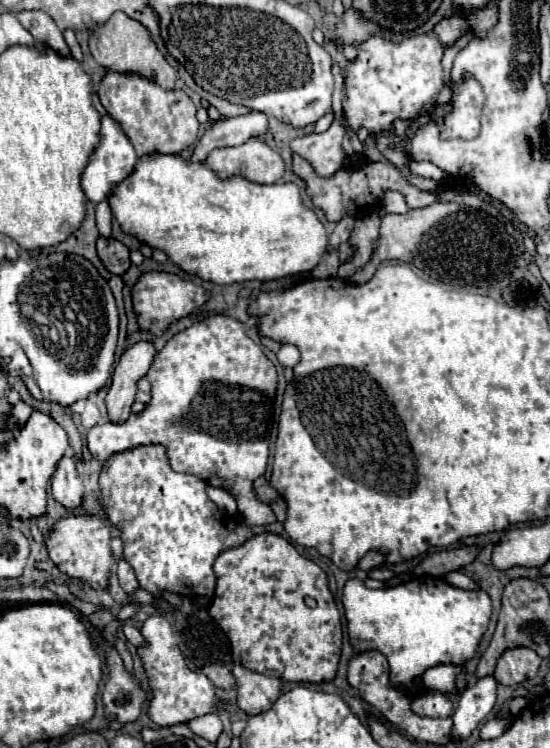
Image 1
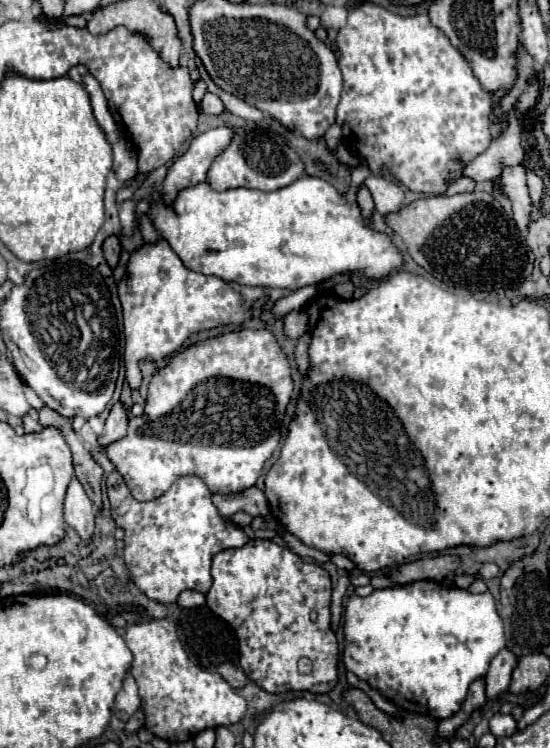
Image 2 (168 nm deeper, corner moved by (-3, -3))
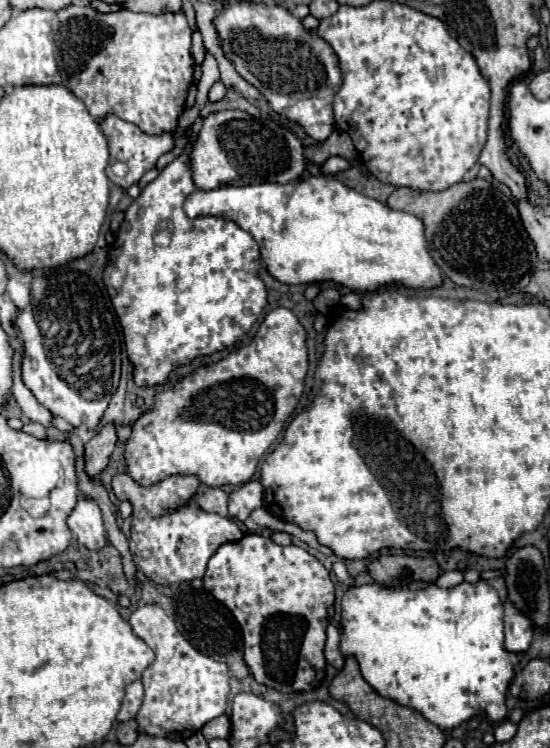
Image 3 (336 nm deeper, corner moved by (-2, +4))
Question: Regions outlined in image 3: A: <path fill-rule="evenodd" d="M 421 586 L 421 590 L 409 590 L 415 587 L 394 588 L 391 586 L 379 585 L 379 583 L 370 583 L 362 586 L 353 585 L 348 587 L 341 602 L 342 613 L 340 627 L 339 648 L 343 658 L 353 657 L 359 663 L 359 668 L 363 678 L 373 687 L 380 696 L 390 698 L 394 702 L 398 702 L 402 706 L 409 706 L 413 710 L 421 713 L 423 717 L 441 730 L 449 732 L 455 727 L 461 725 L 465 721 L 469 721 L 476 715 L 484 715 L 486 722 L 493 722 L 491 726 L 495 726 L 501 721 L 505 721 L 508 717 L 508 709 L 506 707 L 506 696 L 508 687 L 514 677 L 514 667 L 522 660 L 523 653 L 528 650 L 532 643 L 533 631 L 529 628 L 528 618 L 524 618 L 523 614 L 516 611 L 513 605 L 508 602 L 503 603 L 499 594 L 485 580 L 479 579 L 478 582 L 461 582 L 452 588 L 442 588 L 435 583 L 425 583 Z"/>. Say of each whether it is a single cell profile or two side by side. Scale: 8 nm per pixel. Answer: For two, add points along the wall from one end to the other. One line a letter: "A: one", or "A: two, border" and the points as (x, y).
A: two, border (504, 603), (504, 648), (508, 652), (522, 654)

